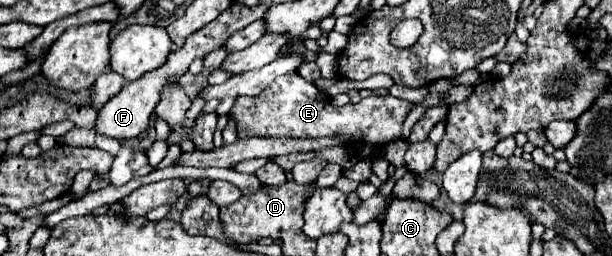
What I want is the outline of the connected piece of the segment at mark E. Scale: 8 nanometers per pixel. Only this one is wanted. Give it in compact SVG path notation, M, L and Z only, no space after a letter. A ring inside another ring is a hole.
M297 72L275 78L259 96L241 96L231 108L231 116L237 120L239 138L247 136L291 136L291 138L317 138L317 136L343 136L351 144L381 146L387 140L401 136L401 126L411 110L411 102L395 96L369 96L359 104L347 104L335 108L331 98L317 90L311 82L303 80Z

